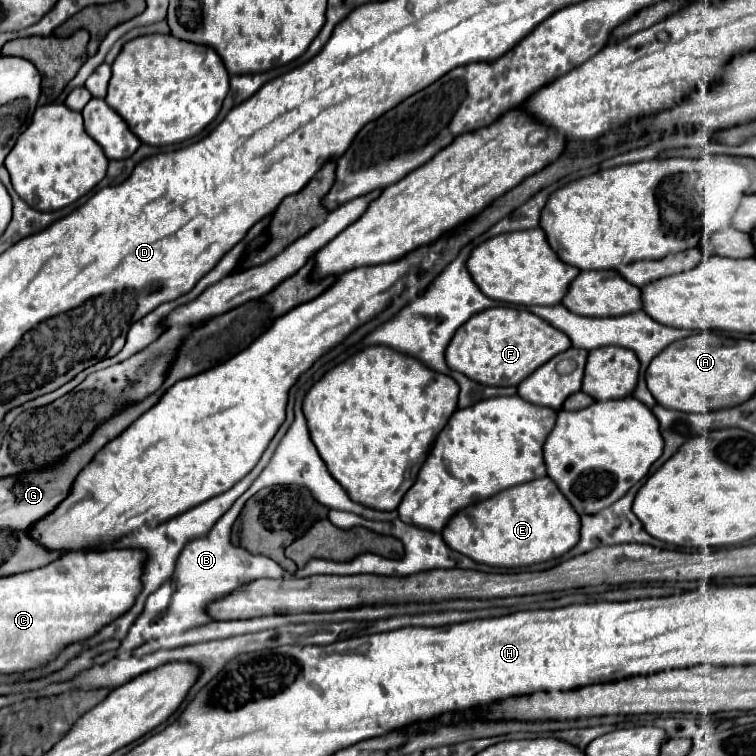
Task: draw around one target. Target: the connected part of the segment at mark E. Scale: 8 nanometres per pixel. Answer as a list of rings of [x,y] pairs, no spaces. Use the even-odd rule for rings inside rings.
[[[542,477],[500,491],[480,503],[464,507],[452,515],[452,523],[442,529],[442,539],[454,551],[476,563],[518,569],[544,563],[568,553],[580,539],[580,517],[560,495],[552,479]]]

